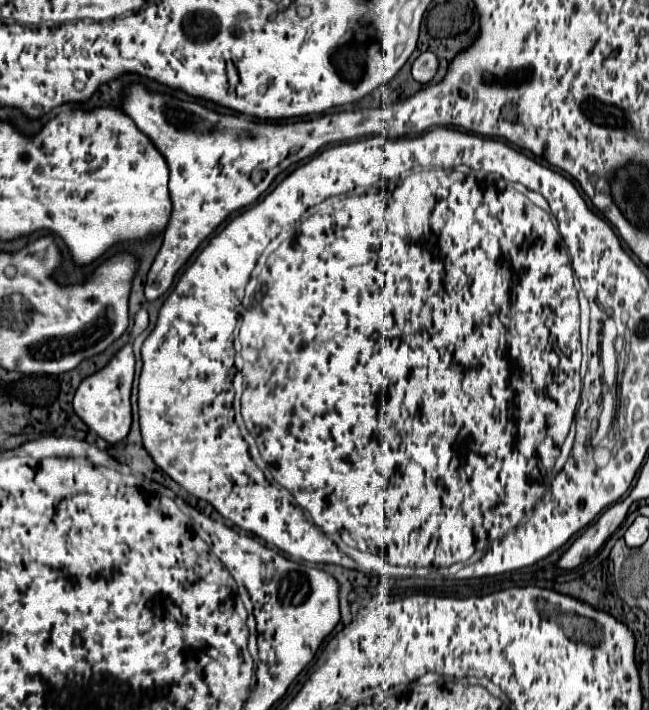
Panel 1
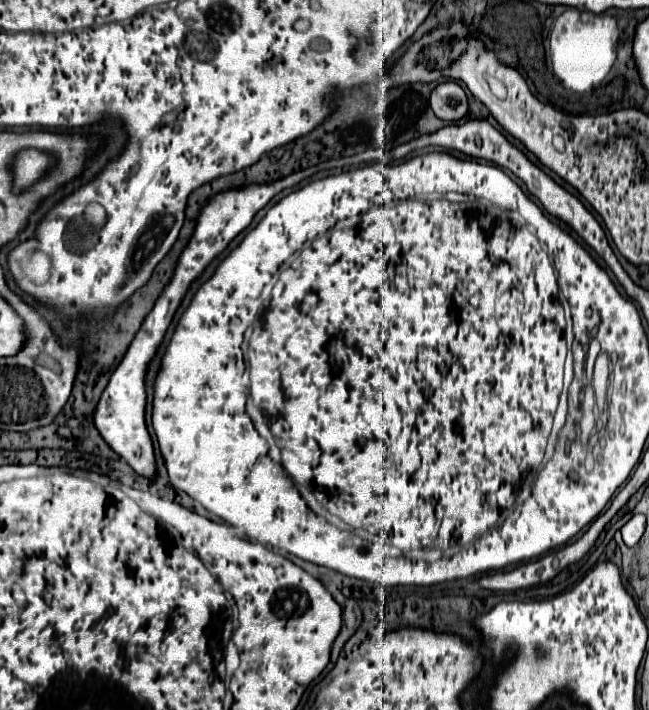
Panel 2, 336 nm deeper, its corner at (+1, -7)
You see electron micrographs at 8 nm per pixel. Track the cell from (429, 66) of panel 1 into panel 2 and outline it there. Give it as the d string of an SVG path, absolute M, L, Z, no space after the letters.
M444 82L432 92L430 108L440 120L458 122L468 114L468 96L460 84Z

